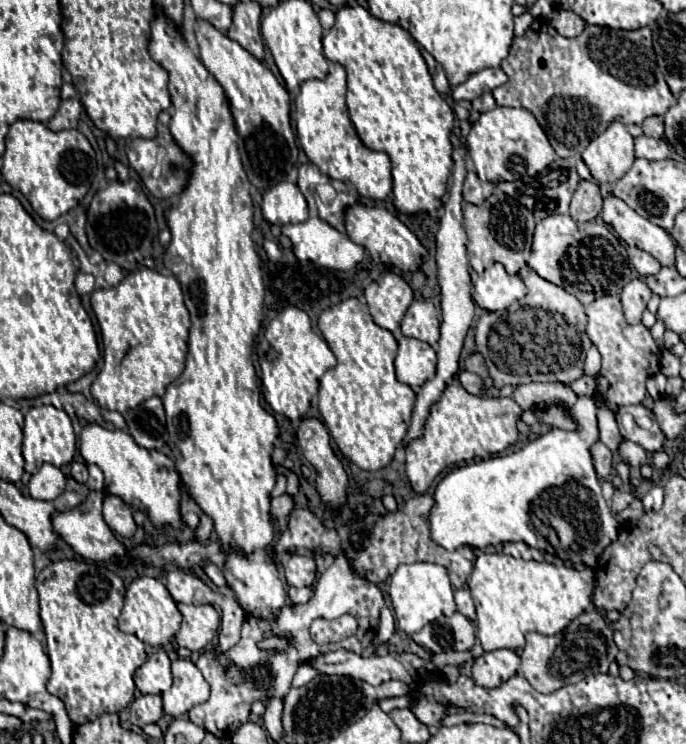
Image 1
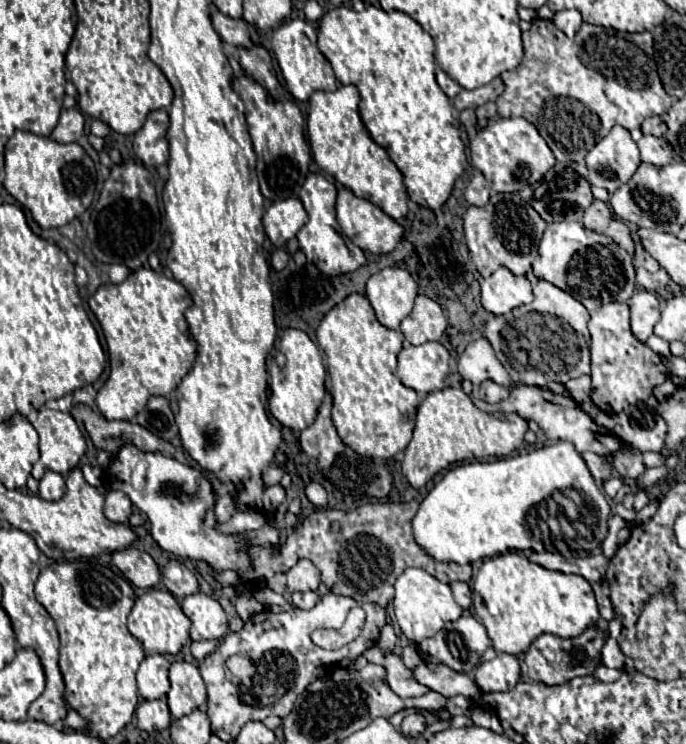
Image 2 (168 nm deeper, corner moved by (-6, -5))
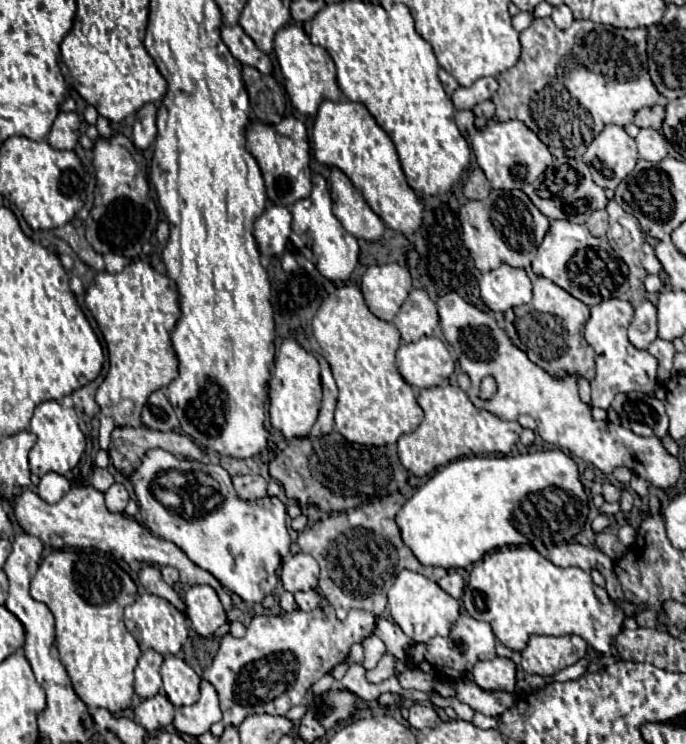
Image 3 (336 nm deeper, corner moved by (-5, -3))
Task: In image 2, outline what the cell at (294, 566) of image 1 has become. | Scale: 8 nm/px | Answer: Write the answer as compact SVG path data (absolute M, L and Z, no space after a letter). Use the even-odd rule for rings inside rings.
M300 559L286 577L290 591L316 591L320 585L320 571L308 559Z

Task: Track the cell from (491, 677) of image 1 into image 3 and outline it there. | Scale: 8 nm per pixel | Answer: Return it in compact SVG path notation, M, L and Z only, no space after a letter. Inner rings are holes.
M507 657L479 661L473 669L473 681L485 691L513 691L515 689L515 663Z

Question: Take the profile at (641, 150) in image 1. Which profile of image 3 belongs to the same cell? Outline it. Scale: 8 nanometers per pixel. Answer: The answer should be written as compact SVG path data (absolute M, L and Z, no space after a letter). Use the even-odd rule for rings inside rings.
M641 129L635 137L635 143L639 149L639 157L645 161L657 163L667 157L667 139L655 129Z

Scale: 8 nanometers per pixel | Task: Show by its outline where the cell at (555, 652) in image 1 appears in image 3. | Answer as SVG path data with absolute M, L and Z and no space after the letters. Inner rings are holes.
M533 635L521 651L521 667L531 675L553 675L569 665L575 665L587 653L587 643L577 637Z

